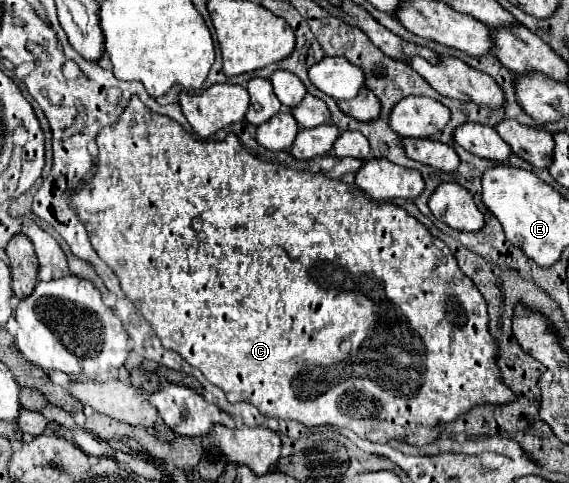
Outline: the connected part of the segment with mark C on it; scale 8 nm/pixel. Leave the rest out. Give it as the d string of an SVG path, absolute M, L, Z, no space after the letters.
M136 95L130 97L118 121L98 133L96 145L100 151L92 179L84 181L76 191L68 191L70 207L78 219L88 225L88 235L98 257L108 267L116 267L112 271L120 281L120 289L150 323L162 347L180 353L184 361L200 369L212 385L226 393L230 403L248 401L256 405L264 417L294 419L306 427L346 427L374 443L394 439L410 445L426 445L440 435L442 423L454 421L470 407L482 403L502 405L516 399L514 393L502 385L498 365L494 363L498 347L488 333L488 313L482 293L460 267L456 267L458 263L452 251L402 207L394 203L376 205L360 189L332 179L326 173L310 173L281 163L260 161L234 133L228 133L226 139L220 141L198 141L174 119L152 115Z

